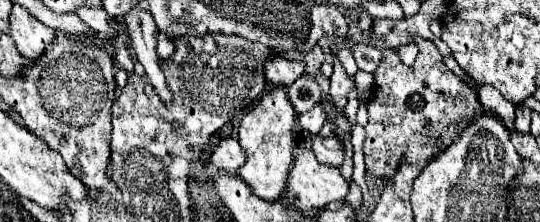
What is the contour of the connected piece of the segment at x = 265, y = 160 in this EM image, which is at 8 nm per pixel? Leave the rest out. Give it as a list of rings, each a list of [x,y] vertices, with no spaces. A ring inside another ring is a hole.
[[[277,84],[271,90],[267,90],[267,94],[261,96],[257,106],[241,118],[239,142],[243,150],[247,152],[247,162],[241,166],[239,176],[251,186],[253,194],[257,194],[259,198],[267,202],[279,200],[281,192],[285,190],[287,174],[293,164],[293,148],[295,148],[293,124],[295,120],[297,120],[297,112],[283,84]]]

